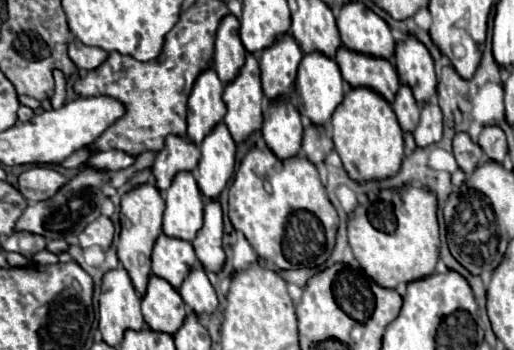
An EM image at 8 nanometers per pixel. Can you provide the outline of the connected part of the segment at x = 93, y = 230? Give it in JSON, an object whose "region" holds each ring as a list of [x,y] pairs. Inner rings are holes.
{"region":[[[99,216],[95,222],[91,222],[81,234],[79,234],[79,244],[81,248],[91,248],[91,246],[99,246],[103,250],[107,250],[111,246],[115,228],[113,222],[107,216]]]}

